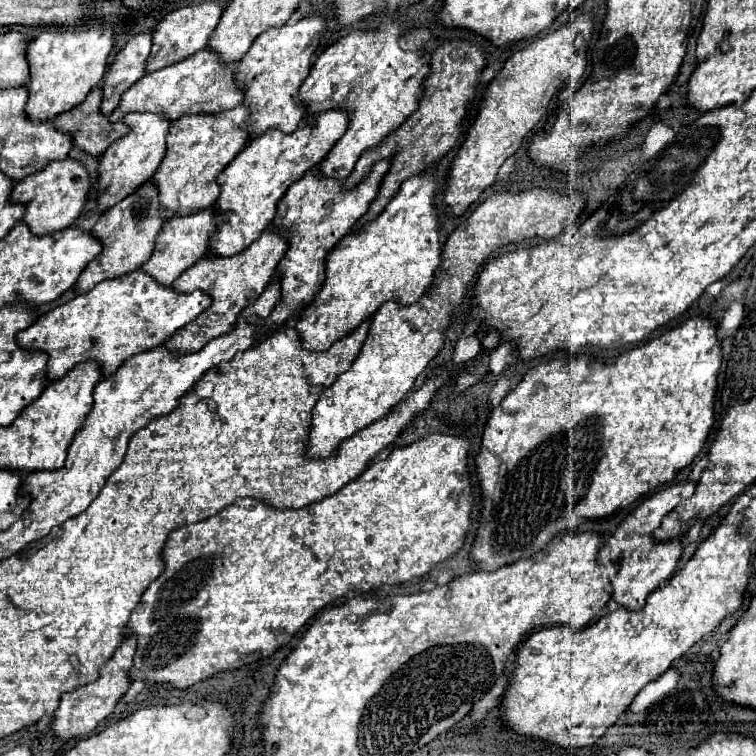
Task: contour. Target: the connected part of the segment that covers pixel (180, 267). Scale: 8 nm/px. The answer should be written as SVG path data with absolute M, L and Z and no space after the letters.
M210 206L210 208L204 208L204 210L196 210L192 214L176 214L172 216L158 240L156 240L156 250L154 254L150 256L150 260L146 264L140 266L142 272L148 272L154 280L158 280L160 284L172 284L186 268L190 268L196 260L204 258L210 250L210 236L216 234L216 224L214 224L214 218L218 216L220 212Z

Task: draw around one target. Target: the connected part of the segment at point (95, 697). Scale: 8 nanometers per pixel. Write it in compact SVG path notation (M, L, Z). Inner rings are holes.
M128 636L124 640L124 644L114 652L114 656L100 668L100 678L92 684L84 684L74 688L72 692L66 692L60 700L60 706L54 714L54 732L62 738L62 740L70 740L76 736L84 736L90 734L100 720L104 720L114 706L118 704L118 700L124 696L124 692L130 688L130 668L134 662L134 654L136 654L136 636Z

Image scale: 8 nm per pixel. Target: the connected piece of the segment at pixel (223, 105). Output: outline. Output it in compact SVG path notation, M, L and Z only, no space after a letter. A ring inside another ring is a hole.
M212 48L142 76L120 100L120 106L108 116L112 122L128 112L164 112L170 120L178 120L188 112L222 112L244 100L244 88L236 80L236 64L226 64Z

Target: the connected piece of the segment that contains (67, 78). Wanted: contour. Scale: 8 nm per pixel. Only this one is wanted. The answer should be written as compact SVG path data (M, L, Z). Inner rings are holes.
M90 24L86 28L46 30L28 44L30 100L26 114L32 120L54 118L60 112L80 104L92 86L98 86L108 70L108 56L114 48L114 30L106 24Z

